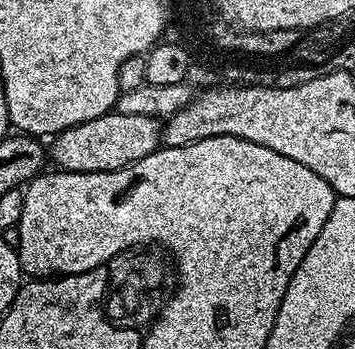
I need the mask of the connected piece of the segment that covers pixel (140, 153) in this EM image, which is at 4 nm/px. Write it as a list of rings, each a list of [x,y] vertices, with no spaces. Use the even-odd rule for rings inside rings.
[[[118,110],[106,112],[101,118],[81,122],[76,128],[67,128],[49,144],[49,160],[64,172],[112,172],[133,162],[141,162],[161,147],[163,130],[160,121],[145,114],[121,114]]]

